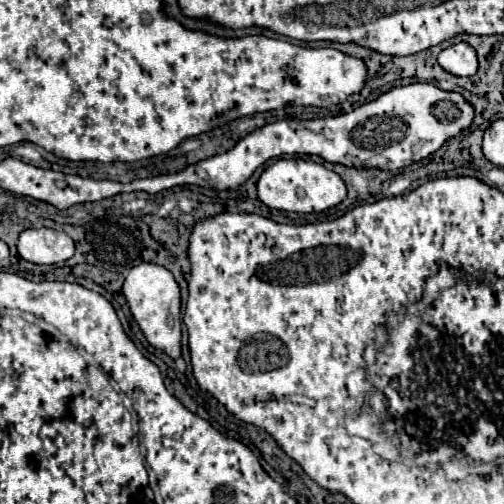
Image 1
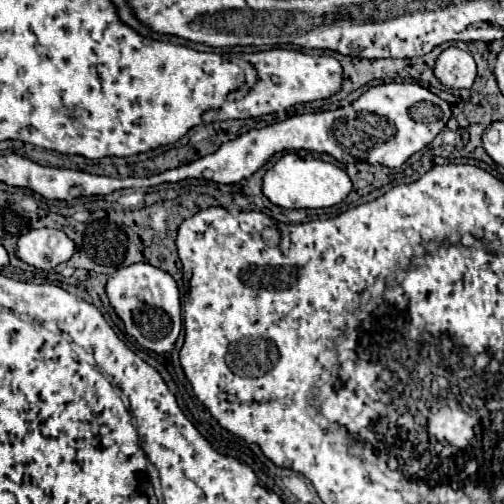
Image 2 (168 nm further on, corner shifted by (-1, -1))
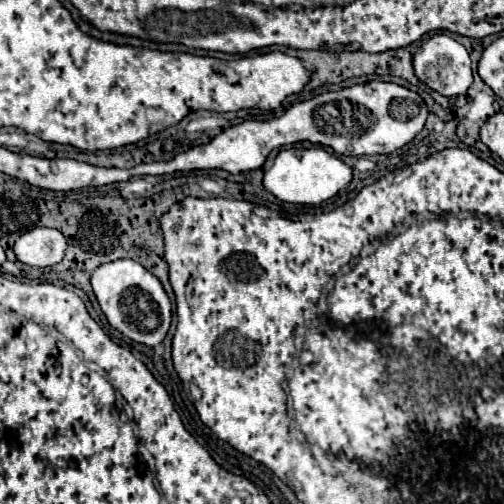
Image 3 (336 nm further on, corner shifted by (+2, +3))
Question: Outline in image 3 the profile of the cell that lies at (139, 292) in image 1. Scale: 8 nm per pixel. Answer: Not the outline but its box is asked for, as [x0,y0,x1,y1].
[90,258,172,346]

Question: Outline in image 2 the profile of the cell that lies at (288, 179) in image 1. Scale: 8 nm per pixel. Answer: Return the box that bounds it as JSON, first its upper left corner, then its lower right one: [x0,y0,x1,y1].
[263,152,351,208]

